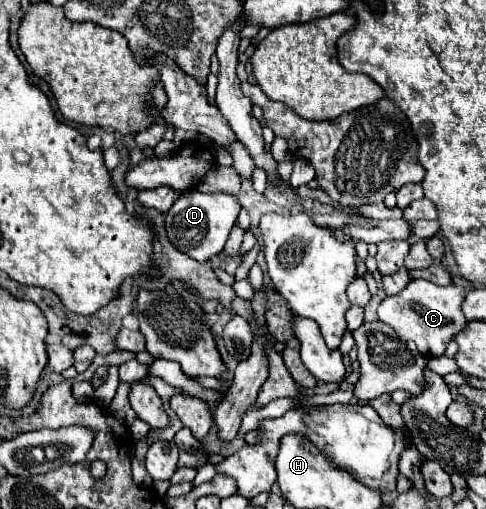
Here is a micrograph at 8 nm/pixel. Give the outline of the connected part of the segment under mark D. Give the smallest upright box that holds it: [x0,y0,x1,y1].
[166,190,240,262]

